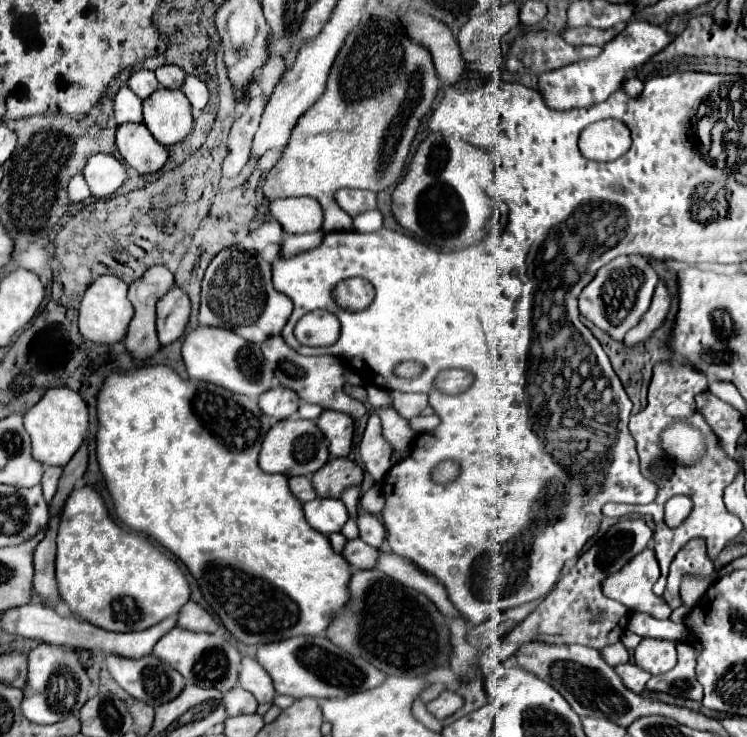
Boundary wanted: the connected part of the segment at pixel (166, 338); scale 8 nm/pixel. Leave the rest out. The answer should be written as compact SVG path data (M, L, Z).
M174 287L166 297L158 301L158 339L162 345L170 345L184 335L190 319L190 299L178 287Z

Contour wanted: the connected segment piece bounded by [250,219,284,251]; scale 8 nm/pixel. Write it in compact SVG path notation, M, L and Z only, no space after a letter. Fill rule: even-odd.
M270 219L270 221L262 223L260 229L250 231L250 237L254 239L256 249L260 251L260 249L264 249L270 243L280 243L282 237L284 237L284 229L282 229L282 225L276 219Z

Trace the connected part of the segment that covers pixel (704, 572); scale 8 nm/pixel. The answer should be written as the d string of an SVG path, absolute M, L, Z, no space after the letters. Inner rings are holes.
M702 537L690 539L676 554L670 565L663 599L666 599L666 603L672 609L680 607L682 601L680 601L678 587L682 575L696 573L698 577L708 577L712 571L714 571L714 561L710 561L710 555L706 553L706 541L702 541Z

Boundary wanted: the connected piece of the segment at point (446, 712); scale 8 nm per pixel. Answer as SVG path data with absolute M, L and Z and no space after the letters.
M442 691L434 701L430 701L426 705L426 709L440 721L444 721L446 717L450 717L452 713L456 713L460 707L462 707L462 697L456 695L456 693L450 693L450 691Z

